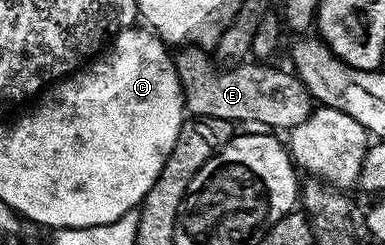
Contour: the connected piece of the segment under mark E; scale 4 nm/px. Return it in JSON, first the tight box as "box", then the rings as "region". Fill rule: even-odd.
{"box":[173,47,313,131],"region":[[[203,47],[180,48],[173,60],[177,79],[183,88],[183,104],[191,117],[216,117],[232,123],[257,120],[267,123],[272,131],[290,131],[305,123],[307,116],[313,112],[311,92],[294,72],[270,69],[272,66],[267,63],[220,67]]]}

